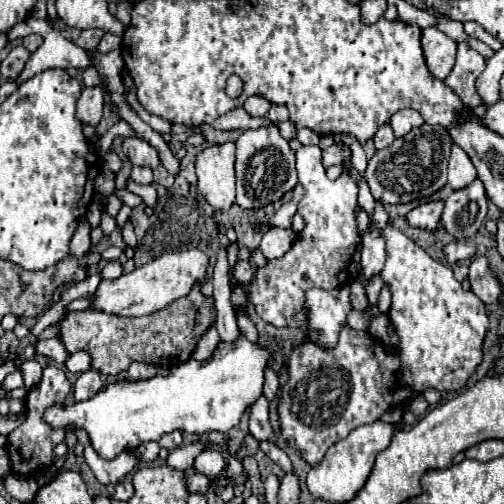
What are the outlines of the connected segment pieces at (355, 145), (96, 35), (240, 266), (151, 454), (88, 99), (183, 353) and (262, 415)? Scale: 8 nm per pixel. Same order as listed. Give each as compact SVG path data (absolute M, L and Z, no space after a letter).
M334 135L334 139L340 139L340 141L344 141L344 143L350 145L350 149L352 149L352 165L354 165L360 173L364 173L366 163L368 163L368 157L366 157L364 147L360 145L360 141L358 141L354 135Z
M84 29L84 31L80 33L80 37L74 39L74 43L80 45L82 49L96 49L104 33L106 33L106 31L100 31L100 29Z
M240 259L236 265L234 265L234 279L240 283L240 285L248 285L252 279L254 279L254 269L250 265L248 259Z
M150 441L146 445L142 445L142 447L138 447L136 451L138 451L138 455L140 455L142 461L150 463L150 461L154 461L158 457L160 446L158 442Z
M86 87L82 91L82 97L78 99L78 119L82 123L88 123L92 127L98 125L98 121L102 119L102 107L104 107L104 91L102 87Z
M196 283L184 299L176 299L168 307L146 317L118 317L94 309L68 313L60 321L60 341L66 345L68 353L86 351L92 357L92 369L106 375L118 375L128 371L134 361L152 363L158 367L186 363L192 357L200 337L210 325L214 325L214 319L214 297L202 295L200 283Z
M262 395L260 399L256 399L256 403L252 403L250 411L250 433L258 439L258 441L270 441L272 435L272 427L268 421L268 401Z

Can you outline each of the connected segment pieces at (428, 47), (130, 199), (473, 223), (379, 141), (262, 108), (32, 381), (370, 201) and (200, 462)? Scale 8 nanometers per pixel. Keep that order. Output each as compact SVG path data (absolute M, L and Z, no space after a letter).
M428 27L422 29L420 45L424 51L424 61L428 63L428 71L432 71L436 79L444 81L456 61L456 41L452 41L436 27Z
M126 189L115 190L114 193L122 202L124 202L124 204L130 206L131 208L137 207L143 203L142 199L139 196L127 191Z
M474 179L468 187L454 191L444 205L442 225L454 237L476 235L484 223L488 211L488 197L480 179Z
M388 123L380 125L378 131L376 131L376 135L374 135L376 149L384 149L384 147L388 147L392 141L394 141L394 131L392 131L392 127L390 127Z
M254 95L254 97L248 97L246 103L244 103L244 109L252 115L252 117L264 117L270 109L270 101L266 101L264 97L260 95Z
M24 361L24 363L20 365L20 371L24 373L24 383L26 383L26 389L28 389L28 391L40 383L42 367L40 367L36 361Z
M362 179L360 183L360 193L358 193L358 203L360 207L364 207L368 213L374 211L374 197L370 195L370 189L368 189L368 183Z
M204 451L196 457L194 461L194 469L204 473L206 477L216 477L218 473L222 473L226 469L226 459L222 457L220 451Z

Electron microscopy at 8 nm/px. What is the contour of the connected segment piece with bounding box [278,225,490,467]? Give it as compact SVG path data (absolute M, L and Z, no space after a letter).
M388 225L382 235L386 239L386 265L380 275L392 293L388 319L400 337L400 345L392 351L378 339L370 337L368 331L352 331L352 327L344 325L336 347L326 349L308 339L296 345L288 359L288 381L280 389L278 403L280 435L290 449L300 453L300 457L312 467L322 461L328 447L346 439L352 429L378 421L388 409L418 397L424 389L456 393L474 375L484 357L482 343L490 329L484 303L470 289L462 289L450 267L434 261L422 247L392 225Z

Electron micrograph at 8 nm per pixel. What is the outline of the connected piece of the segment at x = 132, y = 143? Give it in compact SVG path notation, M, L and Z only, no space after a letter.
M126 137L124 139L124 155L132 161L132 165L140 165L140 167L156 167L160 165L160 159L158 159L158 153L152 145L148 145L144 139L138 139L138 137Z

